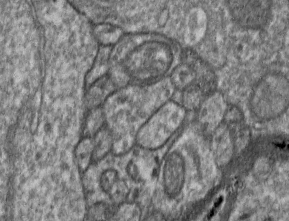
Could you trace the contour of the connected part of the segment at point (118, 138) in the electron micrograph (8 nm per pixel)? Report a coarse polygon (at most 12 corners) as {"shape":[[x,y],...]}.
{"shape":[[170,76],[116,89],[102,105],[111,152],[127,153],[171,100]]}

